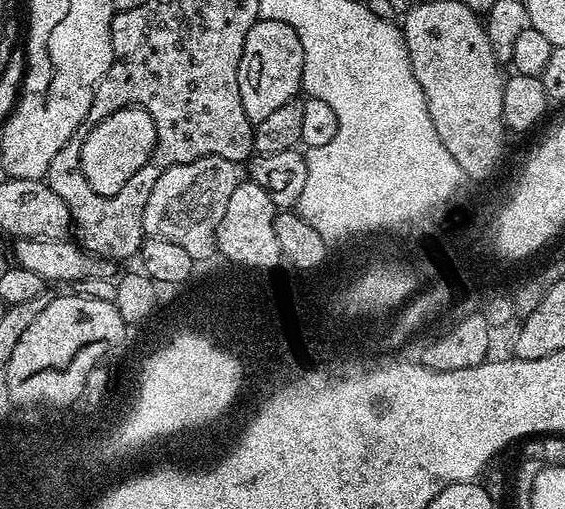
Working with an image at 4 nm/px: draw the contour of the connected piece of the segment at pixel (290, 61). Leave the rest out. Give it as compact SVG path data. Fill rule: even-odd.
M258 18L255 26L247 30L247 42L243 42L243 58L239 62L239 98L243 98L243 110L253 125L275 114L279 106L302 91L304 61L303 42L299 42L299 34L287 22Z

